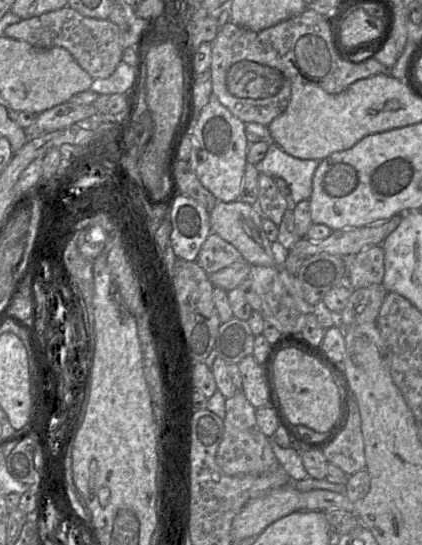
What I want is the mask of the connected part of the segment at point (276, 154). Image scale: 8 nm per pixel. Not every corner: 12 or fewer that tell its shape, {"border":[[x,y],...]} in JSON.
{"border":[[271,143],[259,174],[283,178],[297,204],[309,199],[320,161]]}

